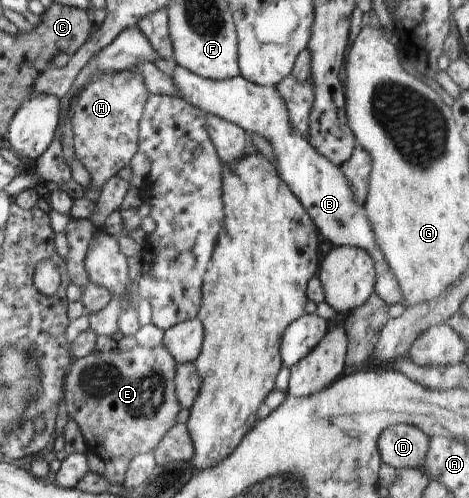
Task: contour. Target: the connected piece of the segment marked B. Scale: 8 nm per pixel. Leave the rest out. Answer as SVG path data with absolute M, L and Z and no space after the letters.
M177 64L170 75L178 95L196 108L206 111L225 121L237 124L250 136L268 139L274 153L274 166L278 176L289 186L299 199L313 223L327 241L334 246L351 246L364 249L374 259L376 282L374 291L390 306L403 303L400 285L385 261L384 253L377 247L373 230L370 228L364 205L355 201L348 179L341 173L340 166L325 159L299 131L290 124L285 100L276 86L262 86L246 80L243 76L210 80Z

